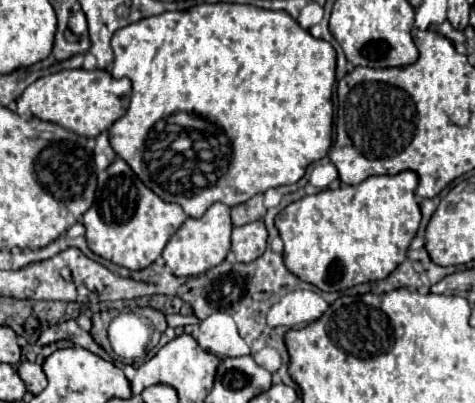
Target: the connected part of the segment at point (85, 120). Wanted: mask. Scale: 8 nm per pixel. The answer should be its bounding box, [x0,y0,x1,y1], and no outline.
[18,69,132,137]

